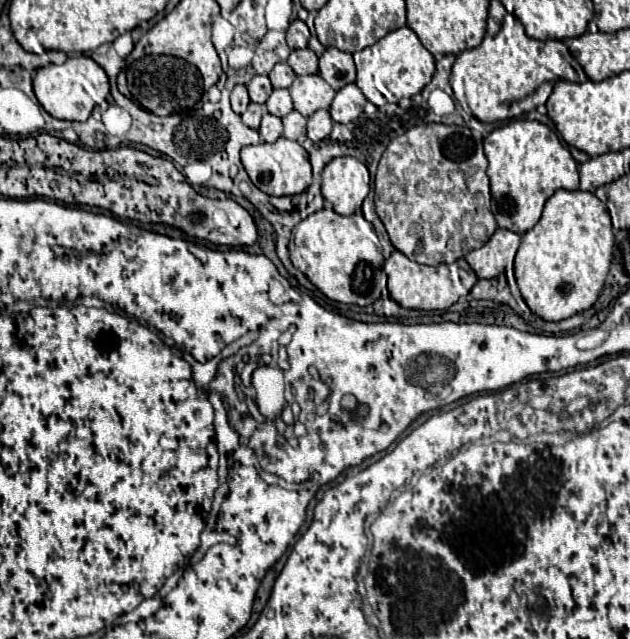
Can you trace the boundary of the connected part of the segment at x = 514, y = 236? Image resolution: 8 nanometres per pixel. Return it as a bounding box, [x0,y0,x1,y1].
[466,229,518,279]

